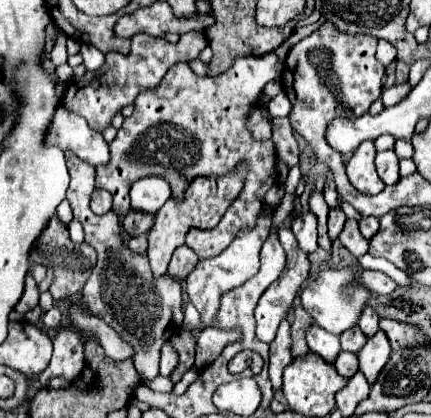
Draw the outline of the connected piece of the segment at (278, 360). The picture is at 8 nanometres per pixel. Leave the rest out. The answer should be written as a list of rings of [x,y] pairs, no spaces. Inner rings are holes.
[[[294,306],[288,310],[286,320],[280,324],[276,338],[270,344],[270,380],[272,380],[274,390],[282,388],[282,372],[294,360],[292,352],[290,352],[292,350],[292,336],[290,336],[292,310],[294,310]]]

